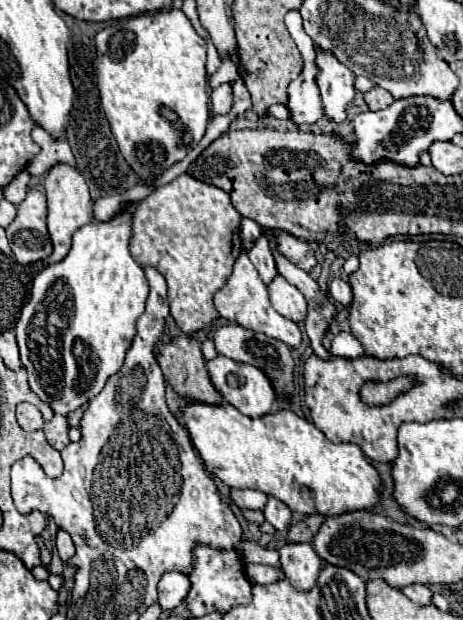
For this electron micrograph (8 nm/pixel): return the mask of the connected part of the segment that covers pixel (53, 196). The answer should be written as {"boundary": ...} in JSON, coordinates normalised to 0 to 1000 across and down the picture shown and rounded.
{"boundary":[[[119,266],[102,282],[97,282],[97,308],[102,308],[102,363],[106,363],[106,382],[114,392],[114,408],[106,411],[106,424],[127,424],[136,421],[136,415],[145,415],[149,402],[153,402],[153,382],[158,376],[205,356],[201,350],[201,324],[188,305],[188,295],[179,289],[179,282],[149,266]]]}

